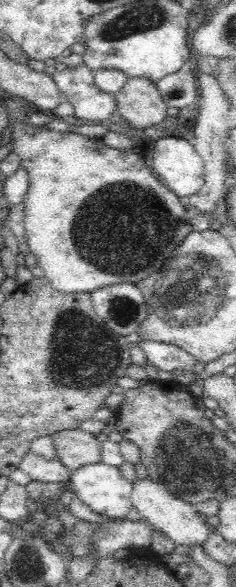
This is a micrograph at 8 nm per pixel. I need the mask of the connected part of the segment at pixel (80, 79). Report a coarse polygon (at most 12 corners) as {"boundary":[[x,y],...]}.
{"boundary":[[89,67],[52,74],[77,118],[111,126],[116,98],[99,90]]}

